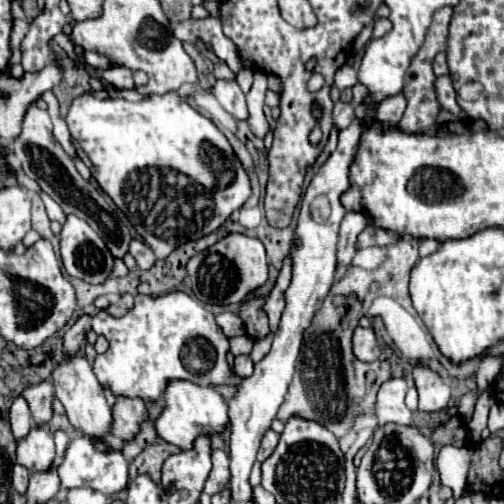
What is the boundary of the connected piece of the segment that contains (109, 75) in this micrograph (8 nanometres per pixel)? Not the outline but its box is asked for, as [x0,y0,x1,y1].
[97,64,133,88]

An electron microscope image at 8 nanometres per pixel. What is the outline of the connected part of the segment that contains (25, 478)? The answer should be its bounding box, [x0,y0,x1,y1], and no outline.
[11,464,29,494]

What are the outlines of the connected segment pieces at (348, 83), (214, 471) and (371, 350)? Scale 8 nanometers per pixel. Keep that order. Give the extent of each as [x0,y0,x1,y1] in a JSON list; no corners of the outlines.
[[335,64,357,90],[205,450,229,494],[353,326,381,362]]

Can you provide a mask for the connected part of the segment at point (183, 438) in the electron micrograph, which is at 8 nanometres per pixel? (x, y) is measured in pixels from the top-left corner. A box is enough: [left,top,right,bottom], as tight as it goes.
[153,380,229,450]

